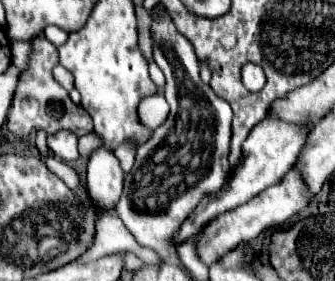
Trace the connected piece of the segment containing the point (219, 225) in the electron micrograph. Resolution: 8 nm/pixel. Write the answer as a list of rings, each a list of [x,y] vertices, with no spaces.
[[[293,168],[291,172],[287,172],[281,178],[281,182],[265,188],[255,198],[251,198],[249,202],[237,206],[235,210],[225,212],[225,214],[217,216],[215,220],[211,220],[205,226],[203,236],[199,240],[199,256],[201,256],[201,260],[205,264],[211,264],[211,262],[215,262],[215,256],[223,256],[225,252],[233,250],[237,244],[257,238],[263,230],[283,226],[293,216],[297,216],[301,210],[305,210],[311,204],[311,200],[313,200],[313,196],[311,196],[311,192],[309,192],[309,188],[305,184],[305,178],[299,174],[297,168]]]

